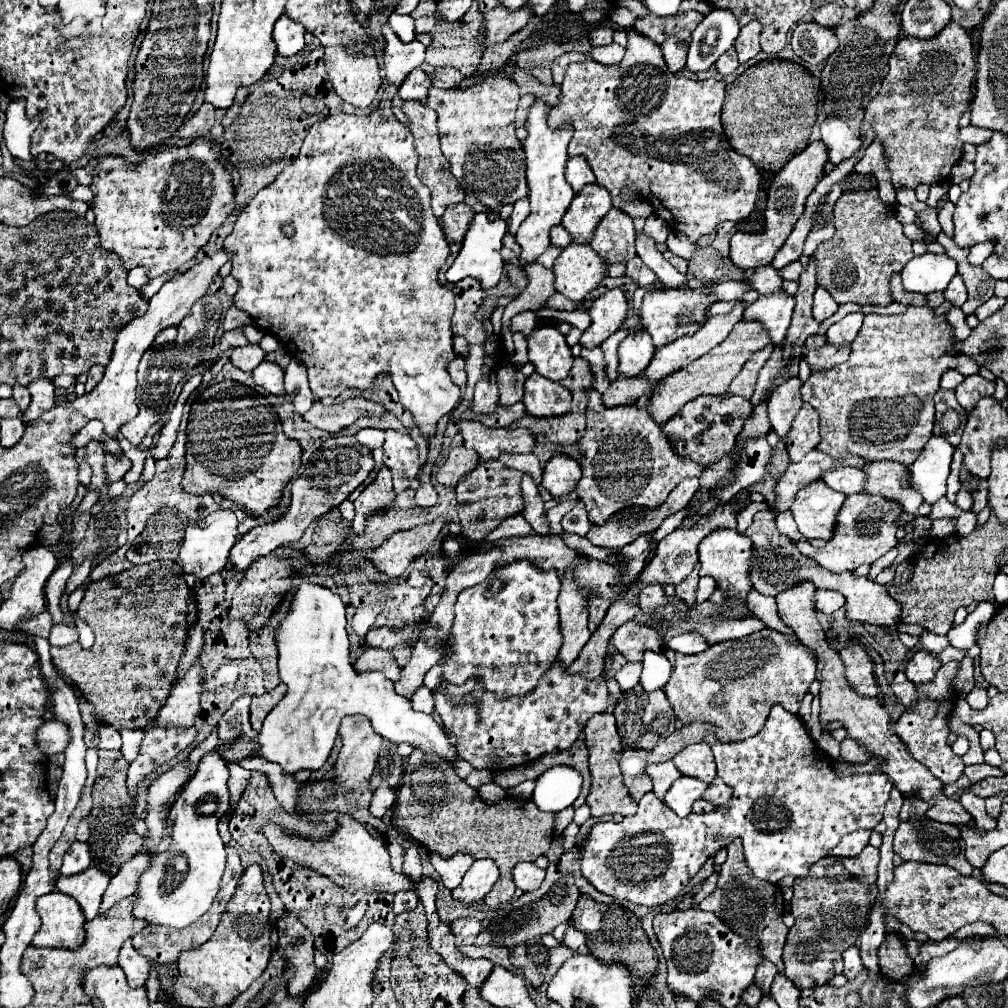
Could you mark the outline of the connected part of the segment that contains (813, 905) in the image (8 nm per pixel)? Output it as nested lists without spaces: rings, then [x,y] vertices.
[[[866,846],[856,858],[838,858],[824,856],[812,868],[812,872],[804,878],[794,880],[794,896],[792,896],[792,916],[796,924],[788,932],[788,940],[784,946],[784,974],[794,982],[800,990],[818,988],[828,984],[836,974],[842,974],[842,952],[856,944],[862,930],[868,922],[870,912],[870,888],[876,884],[876,866],[880,860],[880,850],[874,846]]]

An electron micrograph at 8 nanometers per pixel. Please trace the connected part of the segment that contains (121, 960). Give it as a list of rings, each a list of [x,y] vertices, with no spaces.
[[[126,940],[120,948],[120,954],[118,954],[118,964],[120,968],[124,970],[126,978],[128,978],[128,984],[130,986],[142,986],[148,978],[148,972],[152,968],[150,960],[146,960],[146,956],[142,956],[134,946],[132,946],[132,940]]]

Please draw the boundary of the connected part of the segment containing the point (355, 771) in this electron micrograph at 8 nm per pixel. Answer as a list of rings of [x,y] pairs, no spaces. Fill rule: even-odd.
[[[362,714],[342,718],[340,736],[344,744],[334,766],[336,782],[340,782],[344,790],[352,790],[356,784],[370,778],[383,738],[374,732],[370,720]]]

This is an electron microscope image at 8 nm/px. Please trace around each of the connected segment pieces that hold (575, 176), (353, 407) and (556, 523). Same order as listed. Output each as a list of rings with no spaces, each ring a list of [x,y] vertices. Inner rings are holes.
[[[574,156],[574,158],[568,158],[566,162],[566,180],[572,184],[574,192],[580,192],[582,186],[594,182],[594,172],[592,168],[586,164],[586,158],[584,156]]]
[[[348,398],[342,404],[312,404],[312,408],[304,414],[304,420],[320,430],[334,434],[362,416],[380,414],[384,414],[384,408],[380,404],[366,398]]]
[[[564,500],[564,502],[558,502],[552,510],[546,510],[546,520],[550,524],[550,532],[552,536],[556,534],[562,534],[562,518],[566,512],[570,512],[574,506],[576,506],[578,500]]]

